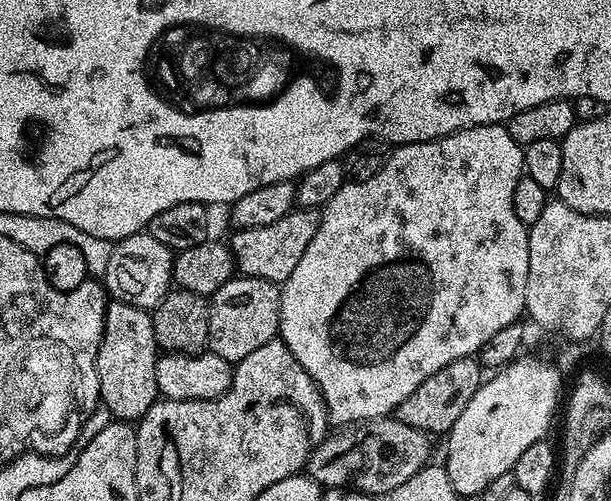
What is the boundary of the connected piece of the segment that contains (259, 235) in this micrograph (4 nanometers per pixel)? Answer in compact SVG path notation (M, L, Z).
M293 208L284 219L276 219L276 223L268 223L268 227L252 227L237 230L234 238L228 241L230 254L234 257L235 270L243 277L255 277L275 283L285 283L288 275L300 263L304 251L308 251L308 243L312 243L312 235L320 227L320 213L317 209Z

